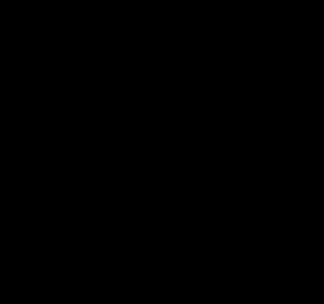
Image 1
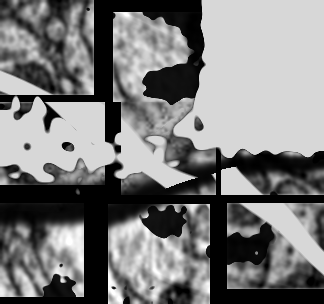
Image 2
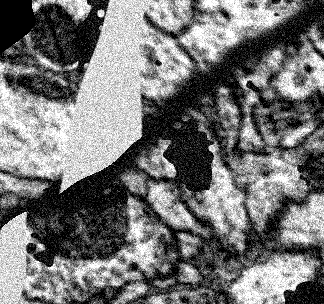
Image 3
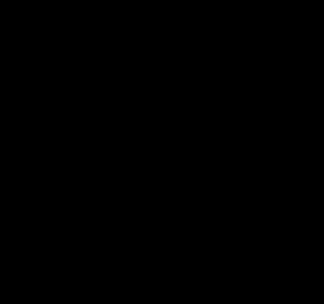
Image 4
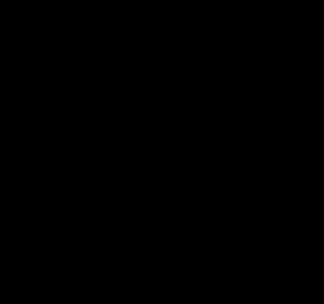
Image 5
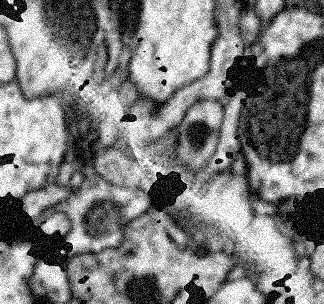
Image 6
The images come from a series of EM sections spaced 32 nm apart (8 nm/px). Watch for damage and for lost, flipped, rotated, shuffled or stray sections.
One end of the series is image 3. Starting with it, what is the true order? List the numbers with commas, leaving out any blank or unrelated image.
3, 2, 6

